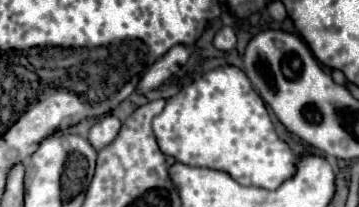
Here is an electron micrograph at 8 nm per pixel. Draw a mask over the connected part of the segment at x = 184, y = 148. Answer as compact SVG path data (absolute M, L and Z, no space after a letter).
M219 66L215 70L209 70L199 80L171 96L163 112L153 120L153 132L159 150L165 156L173 156L177 162L183 162L187 166L223 170L243 186L275 190L287 178L295 176L295 154L291 146L279 138L263 98L255 92L247 74L237 66Z

